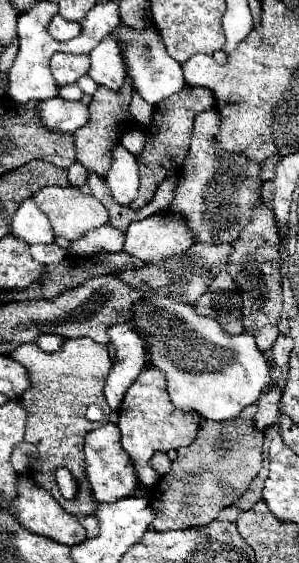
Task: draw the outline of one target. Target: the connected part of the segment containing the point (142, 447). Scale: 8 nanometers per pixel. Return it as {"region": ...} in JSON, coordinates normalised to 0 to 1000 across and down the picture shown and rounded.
{"region":[[[492,652],[472,659],[458,677],[418,698],[418,709],[398,723],[398,762],[405,762],[405,787],[438,812],[438,822],[458,837],[472,861],[505,869],[535,845],[505,835],[498,815],[518,801],[565,801],[639,790],[666,766],[666,741],[645,734],[605,734],[579,723],[559,691],[552,691],[552,666],[532,655]]]}

